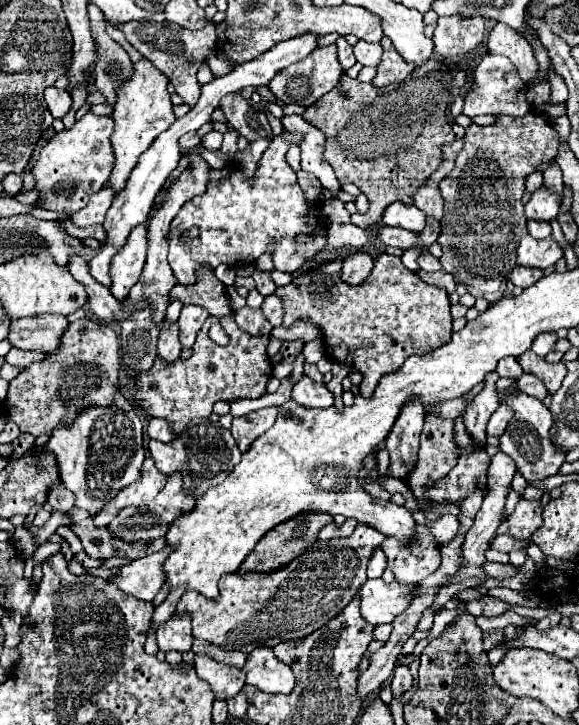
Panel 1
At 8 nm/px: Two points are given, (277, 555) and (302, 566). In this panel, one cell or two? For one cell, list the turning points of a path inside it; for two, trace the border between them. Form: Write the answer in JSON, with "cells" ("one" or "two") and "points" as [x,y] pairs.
{"cells":"two","points":[[243,574],[269,574],[271,571],[277,571],[277,569],[285,567],[287,563],[293,561],[294,558],[300,557],[301,553],[317,540]]}

